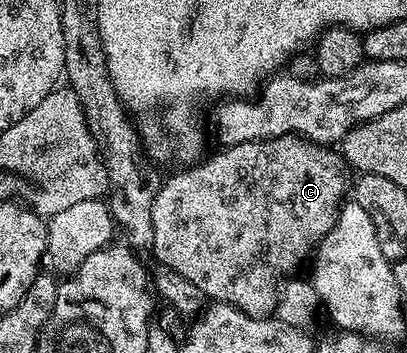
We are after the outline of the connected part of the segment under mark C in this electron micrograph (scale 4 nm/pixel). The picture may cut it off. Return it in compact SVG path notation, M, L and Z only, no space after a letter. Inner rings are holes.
M295 135L290 137L268 137L264 141L238 143L237 145L221 148L219 151L221 153L216 153L213 157L206 158L207 156L205 156L193 167L181 168L184 170L181 173L174 174L173 177L168 175L163 178L163 185L158 191L153 205L154 257L159 264L174 267L174 271L178 271L178 275L183 275L185 279L190 279L190 283L194 283L194 287L202 287L205 298L222 305L238 307L249 313L251 317L263 317L275 310L276 299L280 296L280 286L284 284L286 279L295 274L292 272L304 260L307 262L315 254L316 249L320 246L320 240L327 235L330 227L334 227L336 217L340 214L340 207L350 193L350 177L348 181L350 169L343 156L335 148L319 145L313 141L307 141L304 137Z

